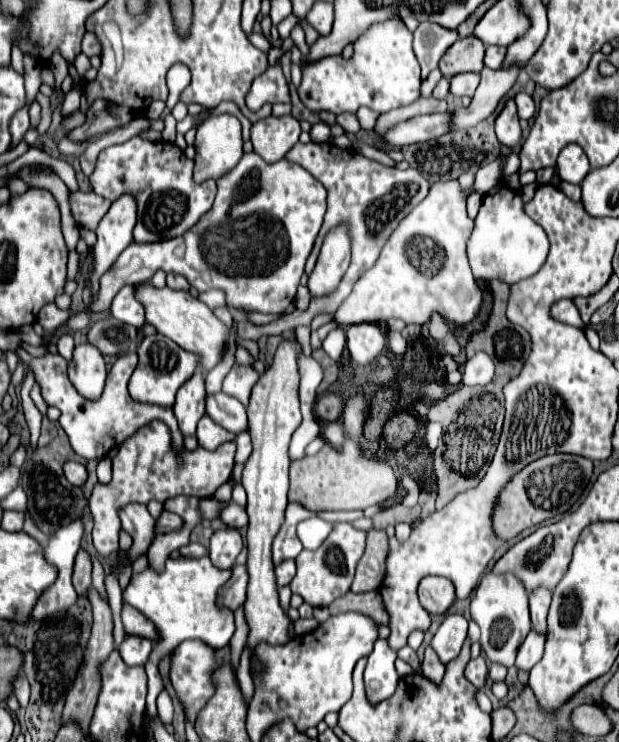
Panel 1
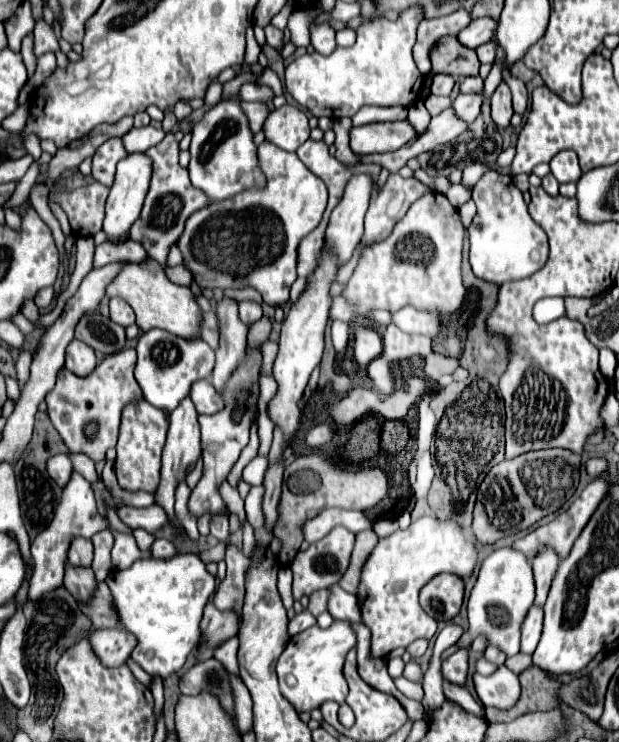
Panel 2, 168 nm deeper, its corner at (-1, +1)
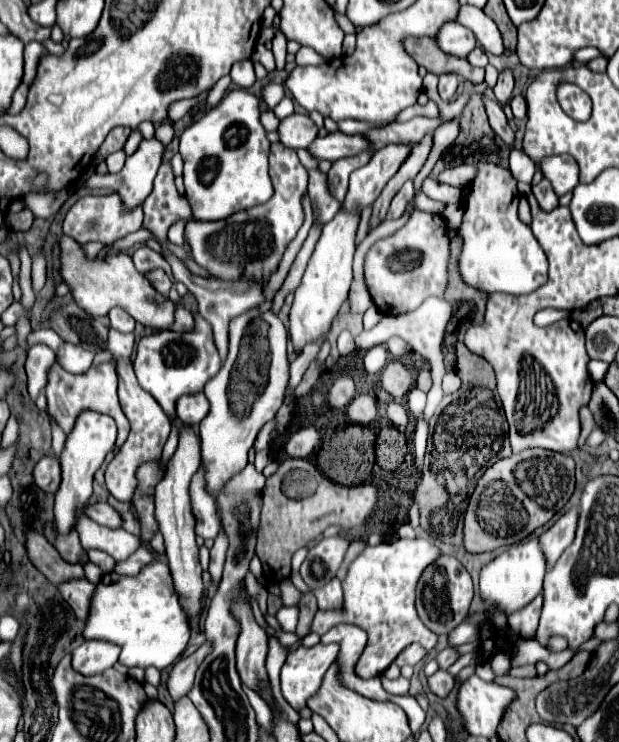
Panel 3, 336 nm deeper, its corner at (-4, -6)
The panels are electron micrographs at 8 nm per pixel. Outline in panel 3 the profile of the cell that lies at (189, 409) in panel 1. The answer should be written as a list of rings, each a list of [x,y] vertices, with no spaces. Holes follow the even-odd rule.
[[[182,425],[178,433],[178,447],[176,453],[168,461],[168,469],[164,479],[156,485],[154,493],[154,517],[158,523],[158,529],[164,537],[166,557],[170,565],[170,573],[174,579],[174,587],[180,595],[180,601],[184,603],[190,617],[194,617],[200,609],[200,597],[204,591],[202,585],[202,567],[198,559],[198,545],[196,545],[196,533],[194,533],[194,515],[192,515],[192,501],[190,501],[190,481],[194,473],[200,467],[200,437],[190,425]]]

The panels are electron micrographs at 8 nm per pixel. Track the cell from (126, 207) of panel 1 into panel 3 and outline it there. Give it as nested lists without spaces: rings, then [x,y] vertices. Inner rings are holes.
[[[144,139],[136,153],[126,159],[126,165],[120,173],[94,175],[86,183],[79,181],[78,188],[99,188],[99,185],[106,185],[120,195],[126,209],[136,209],[152,193],[152,183],[162,163],[162,153],[164,145],[158,139]]]

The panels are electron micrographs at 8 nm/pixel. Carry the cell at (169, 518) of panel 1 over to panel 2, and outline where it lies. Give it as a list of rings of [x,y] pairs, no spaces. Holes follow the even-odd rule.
[[[119,506],[115,508],[119,520],[129,528],[143,528],[147,532],[155,532],[161,526],[167,524],[167,514],[163,508],[147,506],[147,508],[135,508],[135,506]]]

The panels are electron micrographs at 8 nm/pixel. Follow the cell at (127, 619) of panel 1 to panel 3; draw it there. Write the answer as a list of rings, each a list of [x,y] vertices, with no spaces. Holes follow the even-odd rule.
[[[80,579],[80,581],[70,581],[58,587],[62,597],[68,601],[68,605],[74,609],[76,617],[86,621],[88,613],[90,613],[90,603],[92,603],[92,595],[96,591],[96,585],[90,583],[88,579]]]

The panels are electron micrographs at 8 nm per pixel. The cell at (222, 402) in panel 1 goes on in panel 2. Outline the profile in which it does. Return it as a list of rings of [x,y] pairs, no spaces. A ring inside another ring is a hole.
[[[209,380],[193,382],[191,390],[189,390],[189,398],[193,400],[195,410],[199,414],[213,414],[223,408],[221,394],[213,388],[213,384],[209,384]]]

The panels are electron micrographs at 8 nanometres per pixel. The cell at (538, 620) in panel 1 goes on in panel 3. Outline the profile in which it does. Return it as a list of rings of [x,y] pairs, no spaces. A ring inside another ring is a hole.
[[[570,509],[548,531],[538,535],[540,549],[544,553],[548,571],[552,571],[552,567],[556,565],[556,561],[560,559],[564,549],[574,541],[576,523],[578,523],[578,509]]]

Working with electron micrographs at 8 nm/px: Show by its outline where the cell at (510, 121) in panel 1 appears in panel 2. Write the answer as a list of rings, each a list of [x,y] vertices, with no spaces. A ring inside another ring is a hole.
[[[501,82],[491,96],[491,116],[499,128],[509,126],[509,120],[513,116],[513,108],[511,108],[511,92],[505,82]]]

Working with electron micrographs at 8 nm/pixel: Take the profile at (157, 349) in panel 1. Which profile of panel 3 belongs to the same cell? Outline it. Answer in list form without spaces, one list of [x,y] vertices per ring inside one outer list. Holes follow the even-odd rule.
[[[196,315],[196,329],[192,333],[176,333],[176,331],[156,331],[138,341],[138,351],[134,359],[134,373],[144,391],[148,391],[164,409],[164,413],[172,419],[171,432],[164,445],[160,467],[165,469],[170,457],[178,446],[178,429],[176,427],[176,401],[186,393],[198,393],[204,385],[220,371],[220,357],[214,347],[210,325]]]

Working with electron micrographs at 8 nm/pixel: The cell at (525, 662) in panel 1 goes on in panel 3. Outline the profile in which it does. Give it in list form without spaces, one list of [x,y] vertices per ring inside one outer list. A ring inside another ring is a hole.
[[[538,595],[528,607],[512,613],[508,617],[508,627],[514,635],[520,635],[522,639],[530,639],[536,635],[538,621],[540,621],[540,611],[542,611],[542,595]]]

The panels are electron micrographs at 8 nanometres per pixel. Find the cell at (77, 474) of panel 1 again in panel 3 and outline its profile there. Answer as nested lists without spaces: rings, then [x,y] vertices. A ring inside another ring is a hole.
[[[48,455],[44,459],[40,459],[36,463],[36,471],[34,471],[34,481],[40,489],[48,491],[48,493],[56,493],[60,483],[62,483],[62,469],[60,469],[60,461],[54,455]]]

